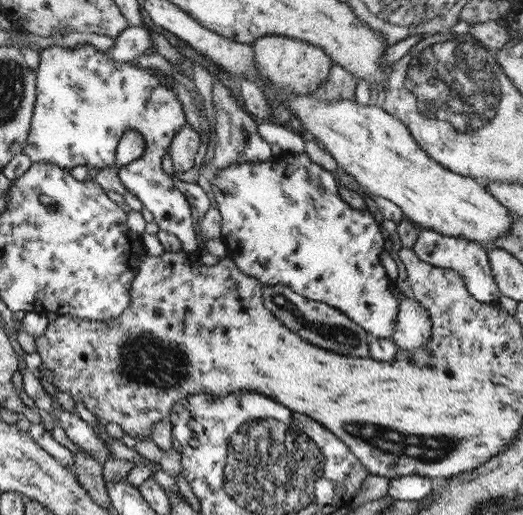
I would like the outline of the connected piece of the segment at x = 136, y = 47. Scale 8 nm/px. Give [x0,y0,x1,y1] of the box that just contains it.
[107,26,151,64]

